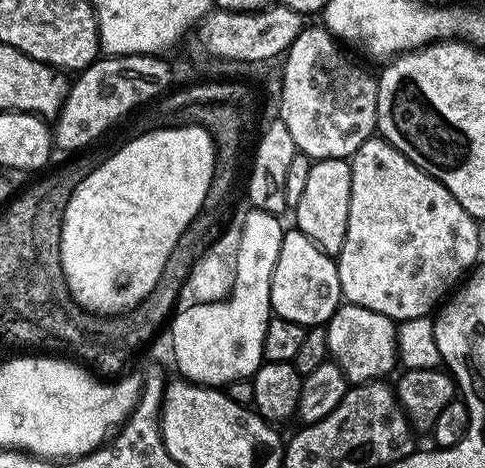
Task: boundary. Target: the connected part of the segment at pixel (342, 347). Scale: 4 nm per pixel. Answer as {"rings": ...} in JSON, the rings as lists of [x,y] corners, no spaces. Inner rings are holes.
{"rings":[[[343,302],[324,327],[328,334],[329,359],[342,367],[351,385],[382,380],[393,370],[394,364],[396,368],[398,330],[395,321],[388,319],[384,314],[376,314],[376,310]]]}

